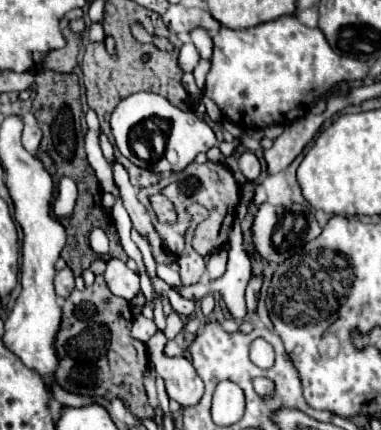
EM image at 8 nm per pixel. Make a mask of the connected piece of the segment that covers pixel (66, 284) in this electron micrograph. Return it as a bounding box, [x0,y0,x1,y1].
[55,268,75,298]

